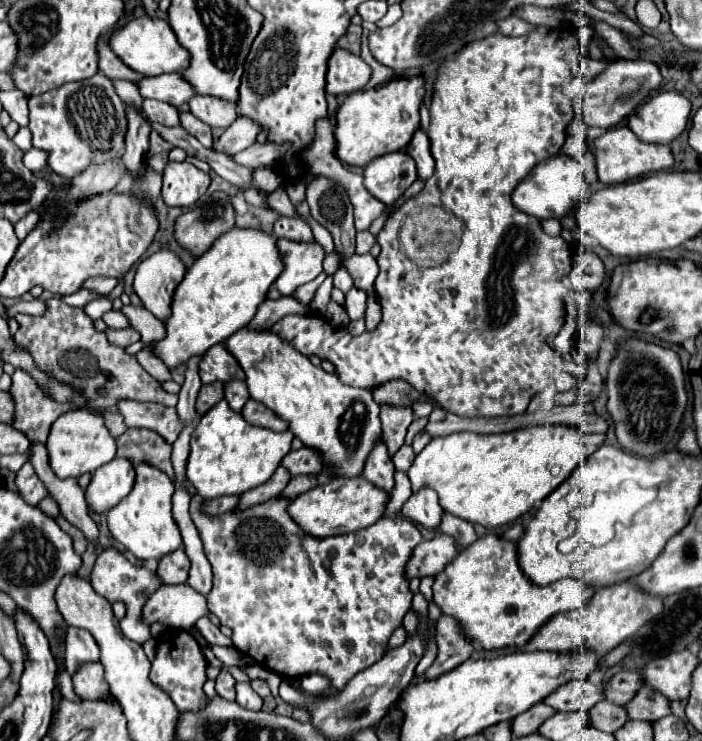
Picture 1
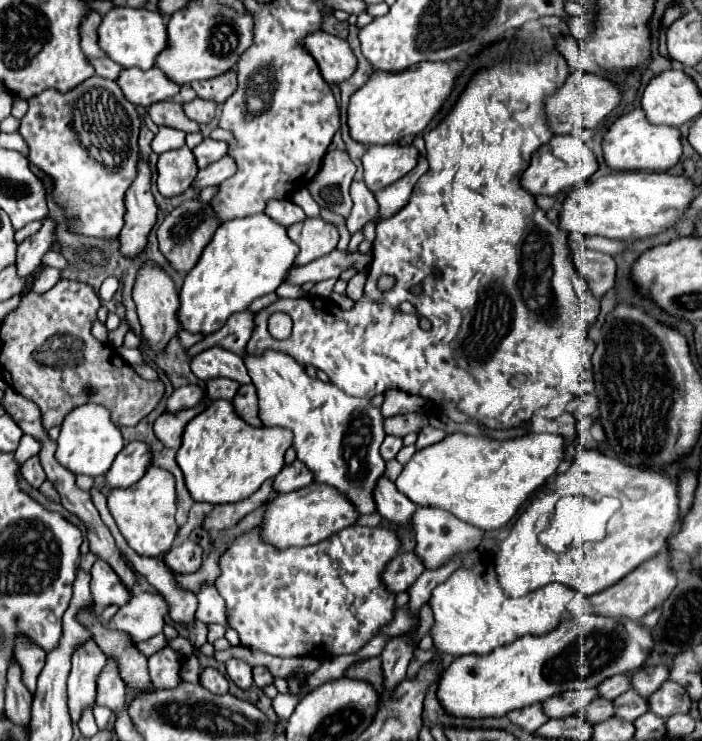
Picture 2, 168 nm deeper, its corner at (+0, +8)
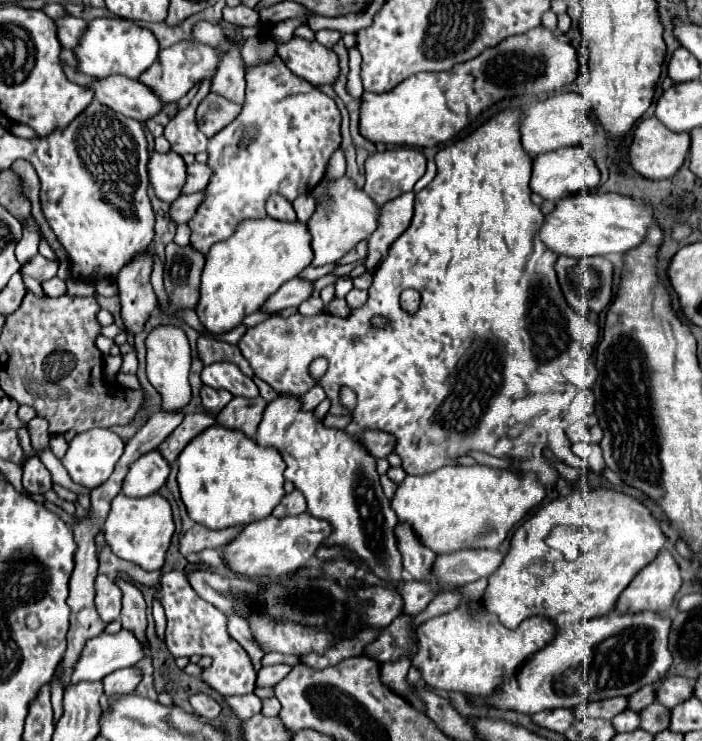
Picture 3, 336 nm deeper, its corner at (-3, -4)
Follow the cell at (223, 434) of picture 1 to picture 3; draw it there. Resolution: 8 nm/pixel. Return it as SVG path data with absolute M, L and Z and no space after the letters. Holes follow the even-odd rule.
M213 424L179 454L177 482L187 514L197 524L213 530L251 524L271 514L283 498L283 458L275 448L259 448L239 430Z

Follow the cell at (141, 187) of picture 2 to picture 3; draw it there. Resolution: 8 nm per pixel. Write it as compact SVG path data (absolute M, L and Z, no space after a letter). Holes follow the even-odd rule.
M145 250L139 256L135 256L131 264L125 264L123 270L119 270L117 274L121 316L125 328L133 334L143 328L149 314L159 306L149 282L151 272L153 272L153 258Z

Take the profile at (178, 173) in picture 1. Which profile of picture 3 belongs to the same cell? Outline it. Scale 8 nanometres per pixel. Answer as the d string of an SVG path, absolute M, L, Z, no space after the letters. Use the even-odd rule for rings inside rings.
M175 152L169 154L153 154L149 164L149 180L153 184L155 196L167 204L173 204L187 182L187 166L183 158Z

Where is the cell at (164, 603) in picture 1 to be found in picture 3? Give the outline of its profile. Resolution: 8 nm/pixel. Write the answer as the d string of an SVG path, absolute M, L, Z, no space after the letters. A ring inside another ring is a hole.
M119 630L117 634L103 632L85 644L73 670L71 684L81 680L101 680L119 668L133 666L147 656L147 650L149 646L139 644L127 630Z

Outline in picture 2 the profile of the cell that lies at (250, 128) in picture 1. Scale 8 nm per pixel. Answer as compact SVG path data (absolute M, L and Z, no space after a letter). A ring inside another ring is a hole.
M204 138L202 144L198 144L192 154L196 158L196 166L198 168L206 168L208 164L220 160L224 154L226 154L226 142L216 142L212 138Z

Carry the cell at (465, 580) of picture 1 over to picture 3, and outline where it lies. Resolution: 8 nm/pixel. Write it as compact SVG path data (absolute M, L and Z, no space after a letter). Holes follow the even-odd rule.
M459 604L447 614L439 614L429 618L419 628L419 652L413 658L413 666L421 670L421 680L431 688L453 690L467 696L489 696L497 690L497 686L521 666L521 662L545 648L553 638L557 628L547 624L543 616L533 616L531 620L523 620L519 628L509 630L495 620L495 614L483 608L483 616L479 620L471 620L467 616L467 608Z

